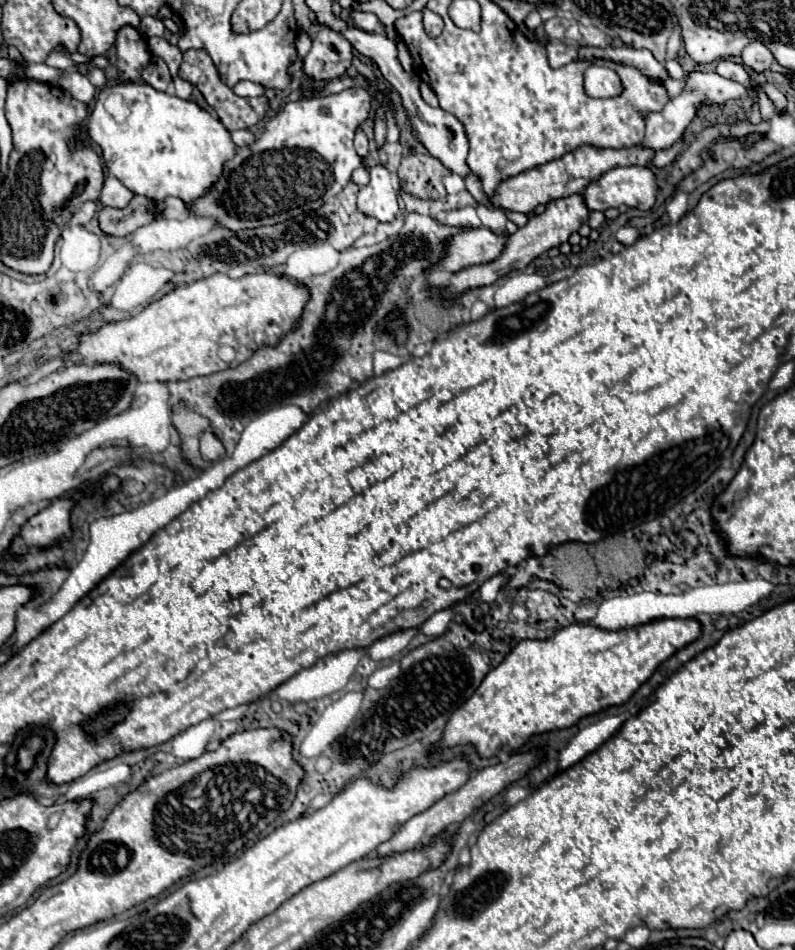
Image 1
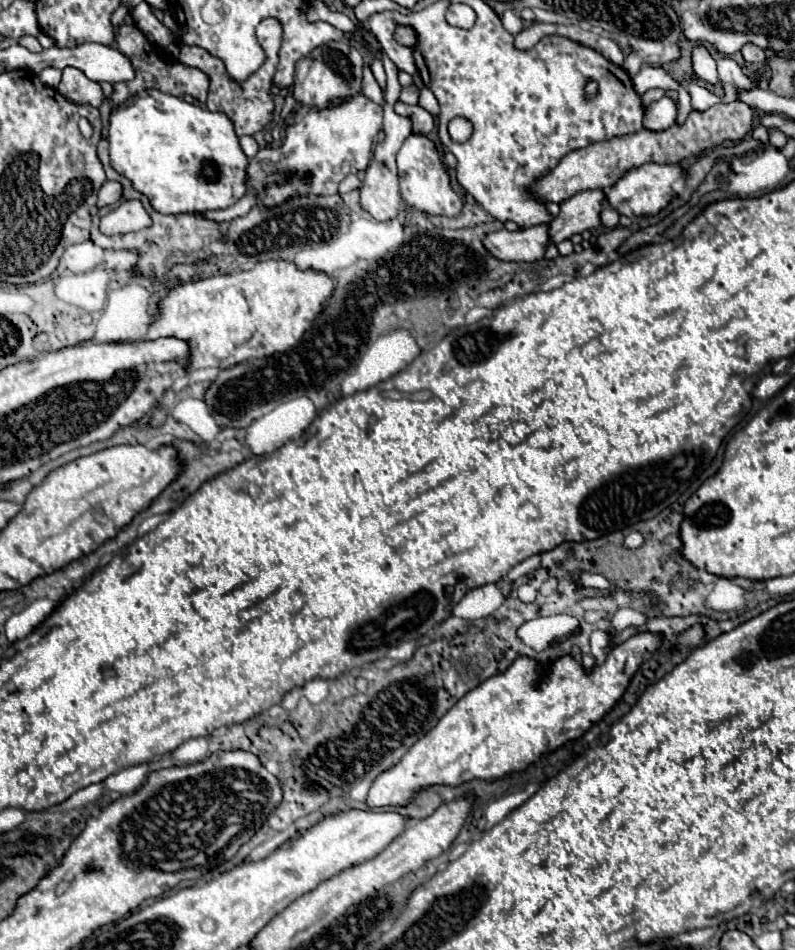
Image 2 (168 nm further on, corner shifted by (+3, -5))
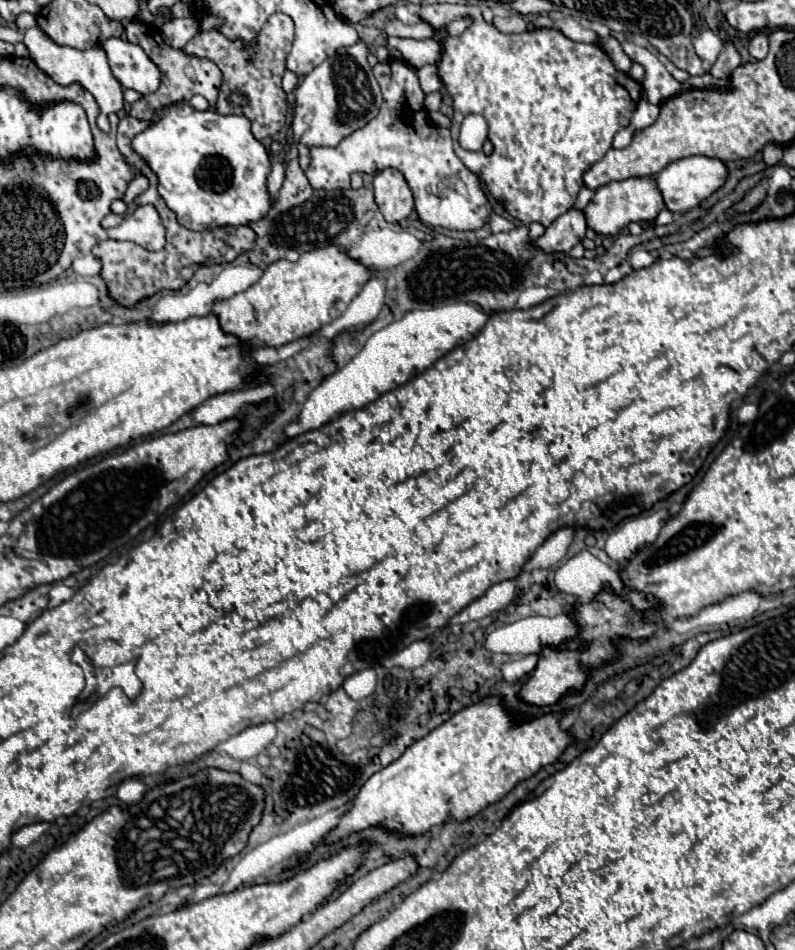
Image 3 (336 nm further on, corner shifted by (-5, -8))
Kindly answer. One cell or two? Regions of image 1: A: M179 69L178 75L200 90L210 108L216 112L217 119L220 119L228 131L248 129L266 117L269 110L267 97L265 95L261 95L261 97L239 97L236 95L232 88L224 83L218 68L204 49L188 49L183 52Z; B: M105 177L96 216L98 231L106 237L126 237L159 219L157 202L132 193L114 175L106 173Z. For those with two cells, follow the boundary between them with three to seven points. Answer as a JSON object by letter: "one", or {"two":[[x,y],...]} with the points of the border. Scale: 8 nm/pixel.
{"A":"one","B":{"two":[[135,194],[122,207],[100,206]]}}

